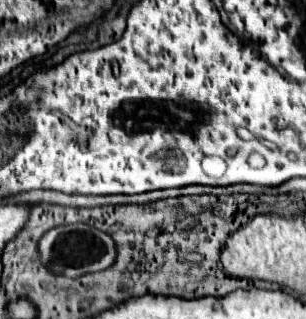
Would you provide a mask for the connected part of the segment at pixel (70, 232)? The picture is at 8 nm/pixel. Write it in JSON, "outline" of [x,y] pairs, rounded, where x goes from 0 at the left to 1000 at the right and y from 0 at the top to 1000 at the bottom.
{"outline":[[[212,702],[180,708],[154,734],[134,740],[127,765],[127,815],[141,834],[154,834],[173,859],[199,859],[219,871],[265,871],[297,853],[330,853],[369,834],[382,809],[382,765],[350,734],[330,727],[291,702]]]}

